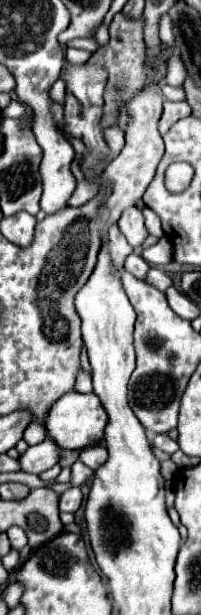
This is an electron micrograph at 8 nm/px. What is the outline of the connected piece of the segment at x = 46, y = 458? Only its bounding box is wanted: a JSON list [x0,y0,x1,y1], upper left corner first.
[18,439,60,475]

